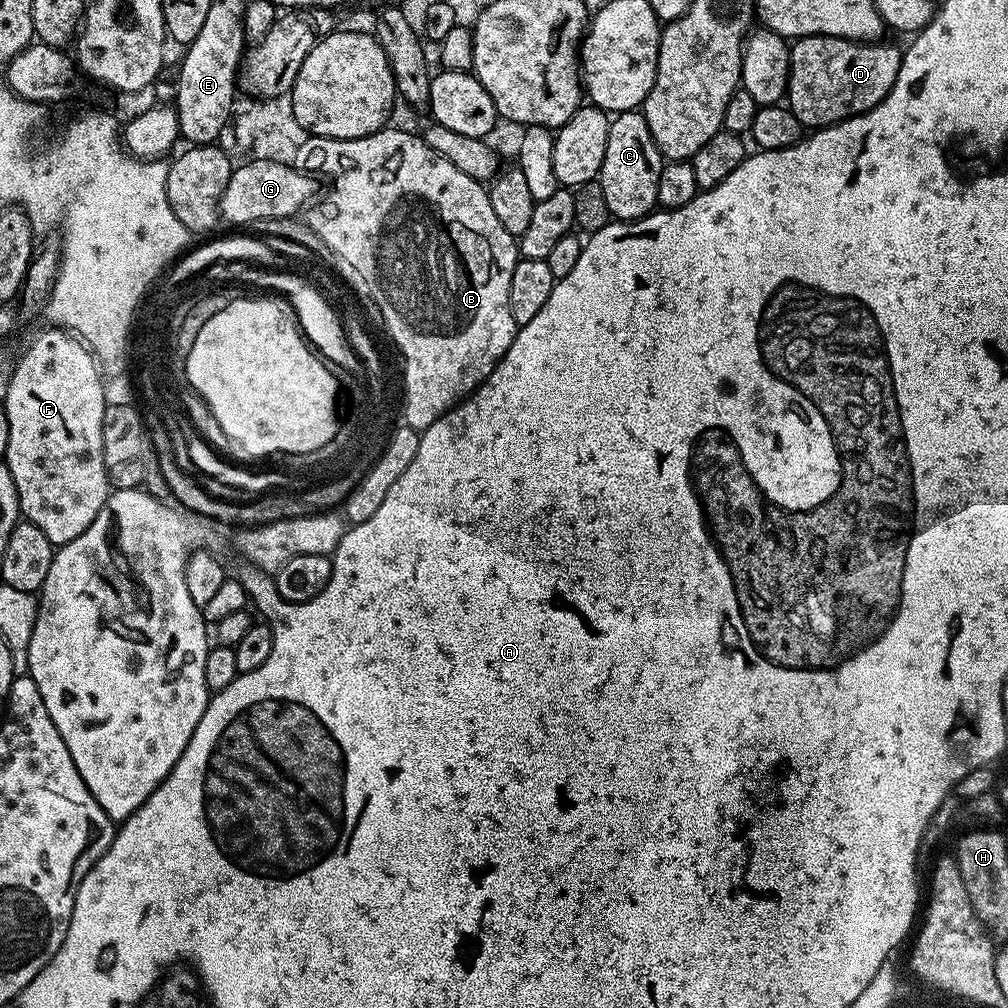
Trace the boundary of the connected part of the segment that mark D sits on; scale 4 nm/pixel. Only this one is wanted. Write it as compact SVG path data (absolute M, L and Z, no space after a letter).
M802 36L791 45L789 54L789 76L786 93L786 106L798 118L798 122L808 130L827 128L851 116L869 112L894 86L900 69L901 49L885 42L865 42L847 40L837 36Z

